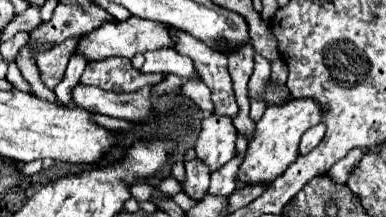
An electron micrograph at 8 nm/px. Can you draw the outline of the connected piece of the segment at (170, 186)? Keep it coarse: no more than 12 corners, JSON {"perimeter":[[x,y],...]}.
{"perimeter":[[173,176],[161,180],[159,190],[175,196],[183,188]]}

